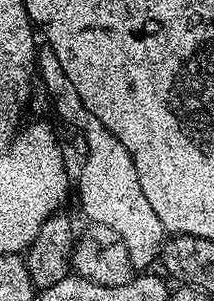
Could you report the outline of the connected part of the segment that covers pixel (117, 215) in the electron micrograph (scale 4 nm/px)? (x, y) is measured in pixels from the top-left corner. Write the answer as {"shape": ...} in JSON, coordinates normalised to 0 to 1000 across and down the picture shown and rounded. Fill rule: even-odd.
{"shape":[[[220,153],[168,176],[168,233],[178,266],[206,276],[262,372],[341,429],[393,442],[402,485],[421,485],[421,512],[364,575],[374,598],[374,691],[393,701],[397,734],[477,751],[514,751],[570,804],[589,804],[589,831],[607,844],[621,894],[692,897],[734,874],[748,827],[776,794],[757,738],[738,738],[738,711],[720,711],[682,645],[664,645],[664,605],[645,605],[645,565],[626,565],[617,515],[551,472],[514,432],[402,352],[383,352],[383,326],[364,326],[364,299],[346,299],[346,272],[308,259],[308,233],[271,209],[271,179]]]}

